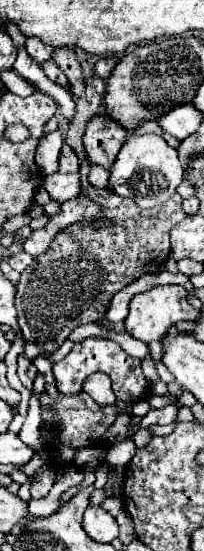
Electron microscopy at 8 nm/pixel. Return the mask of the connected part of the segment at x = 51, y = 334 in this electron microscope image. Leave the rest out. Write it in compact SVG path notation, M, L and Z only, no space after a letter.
M82 162L80 174L84 178L82 192L92 196L92 200L100 202L106 208L102 216L110 218L114 226L96 232L80 228L82 224L90 222L90 218L72 224L52 240L46 254L36 256L32 266L28 266L28 270L22 274L16 286L18 324L22 328L24 340L40 346L40 356L46 358L62 346L62 342L72 334L74 328L84 322L100 322L108 312L110 298L118 290L146 272L158 272L160 268L164 268L170 254L168 232L186 216L180 208L182 198L176 192L166 204L142 210L130 198L112 194L106 188L90 188L90 182L86 178L88 162Z

